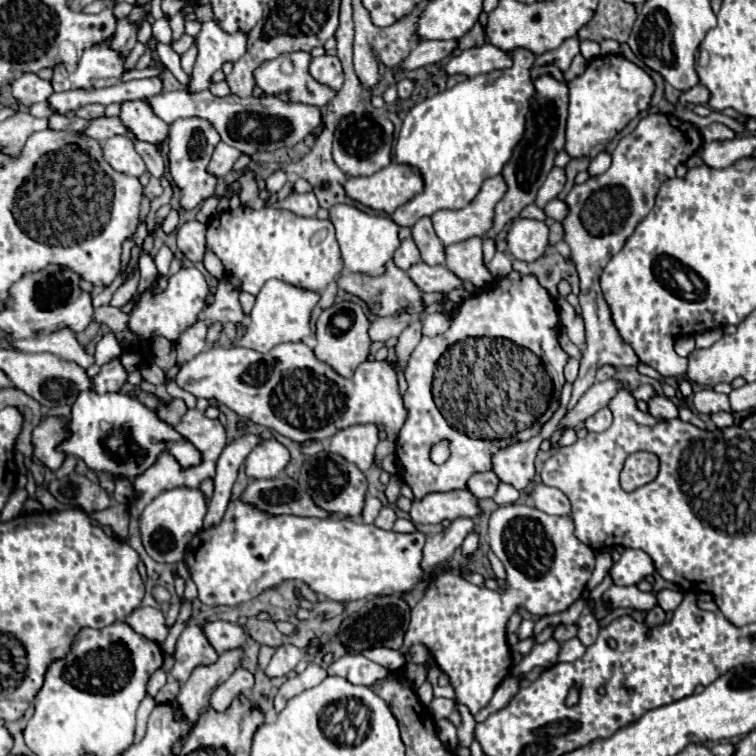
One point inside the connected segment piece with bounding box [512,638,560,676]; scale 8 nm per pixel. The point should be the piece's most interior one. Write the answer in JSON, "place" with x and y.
{"place":[545,655]}

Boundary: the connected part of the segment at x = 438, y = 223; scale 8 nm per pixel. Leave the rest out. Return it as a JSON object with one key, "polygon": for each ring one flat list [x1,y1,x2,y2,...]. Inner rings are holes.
{"polygon":[[492,176,488,178,478,196,462,210,440,210,432,214,432,224,442,240,444,246,452,246,458,242,464,242,472,236,484,238,488,228,492,228,492,216,494,216,494,206,506,192,506,182,504,178]]}

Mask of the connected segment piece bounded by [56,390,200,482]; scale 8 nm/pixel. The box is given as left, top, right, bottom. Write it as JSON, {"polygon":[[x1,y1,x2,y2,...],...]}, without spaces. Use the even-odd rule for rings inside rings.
{"polygon":[[94,390,80,392,76,402,72,404,68,432,70,432,68,438,64,438,56,448,62,450,64,454,82,458,86,462,86,466,90,470,94,470,96,474,100,474,100,472,110,474,110,478,114,482,118,478,134,480,136,476,140,476,140,472,146,472,156,462,156,456,160,456,160,452,168,452,170,456,174,456,182,468,192,468,192,466,200,464,200,452,196,452,196,448,190,440,184,440,184,436,180,436,180,432,176,432,174,426,160,420,154,410,146,408,136,398,122,394,122,392,108,392,108,394,98,394],[112,428,122,428,130,434,130,440,132,440,130,454,132,456,128,456,126,460,118,460,118,458,110,456,102,446,102,438]]}

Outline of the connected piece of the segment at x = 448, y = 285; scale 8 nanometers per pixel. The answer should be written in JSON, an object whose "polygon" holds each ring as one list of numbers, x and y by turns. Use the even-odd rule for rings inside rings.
{"polygon":[[418,262,408,270,408,276,422,292,450,292,458,286,468,288,468,292,474,292,472,284,464,284,446,266,428,266,424,262]]}

